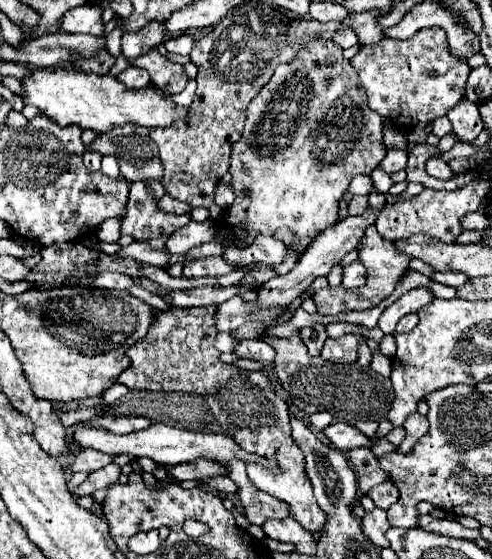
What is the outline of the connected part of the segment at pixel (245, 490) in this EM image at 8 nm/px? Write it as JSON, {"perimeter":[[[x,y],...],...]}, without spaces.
{"perimeter":[[[235,461],[229,465],[229,477],[239,489],[237,495],[241,499],[241,505],[245,507],[245,519],[251,525],[263,525],[265,519],[289,517],[287,505],[283,505],[283,501],[277,501],[275,497],[263,493],[249,481],[245,473],[245,465],[241,461]]]}

